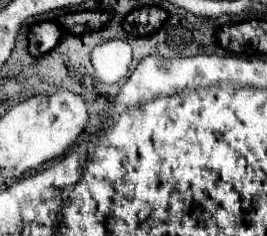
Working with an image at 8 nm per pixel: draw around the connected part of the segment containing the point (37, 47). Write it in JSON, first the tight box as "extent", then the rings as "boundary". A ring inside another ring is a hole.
{"extent":[28,21,62,57],"boundary":[[[42,21],[30,27],[30,35],[28,35],[28,51],[32,57],[40,57],[44,53],[48,53],[50,49],[56,47],[58,39],[60,39],[62,31],[60,27],[56,27],[54,21]]]}

